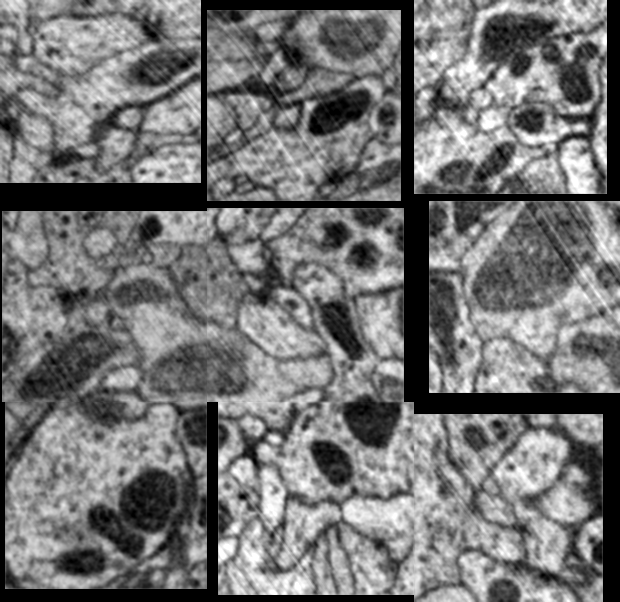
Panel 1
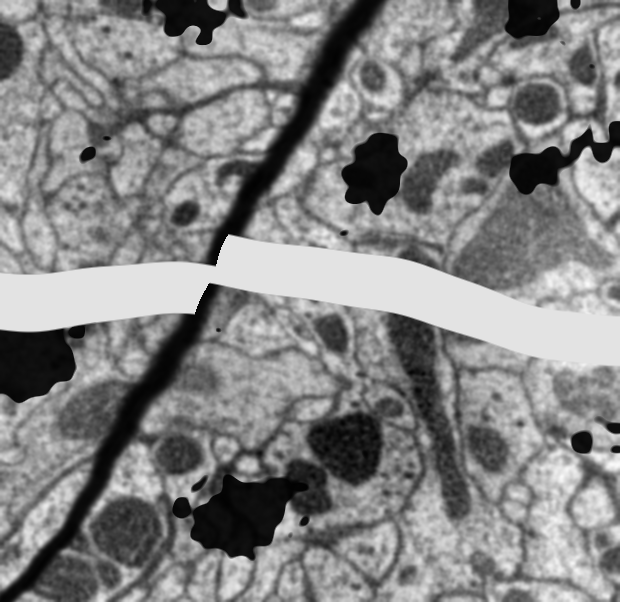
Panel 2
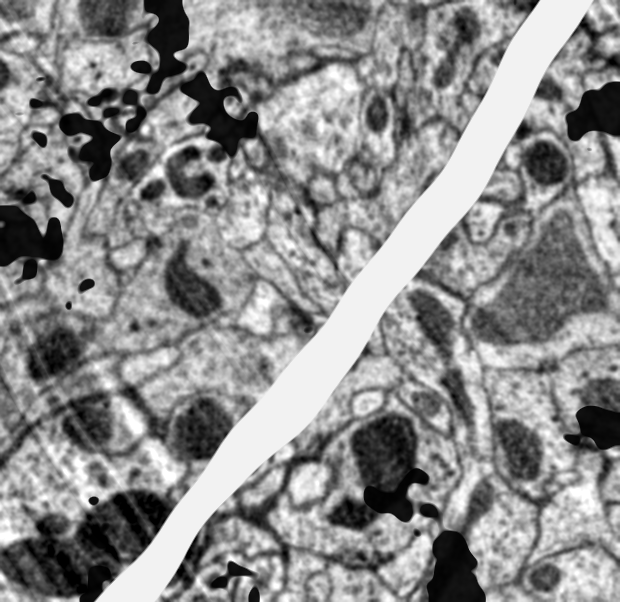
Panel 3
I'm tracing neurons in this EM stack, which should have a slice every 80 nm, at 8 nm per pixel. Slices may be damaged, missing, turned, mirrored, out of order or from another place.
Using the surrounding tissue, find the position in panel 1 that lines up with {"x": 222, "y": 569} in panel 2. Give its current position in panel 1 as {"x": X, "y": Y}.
{"x": 258, "y": 543}

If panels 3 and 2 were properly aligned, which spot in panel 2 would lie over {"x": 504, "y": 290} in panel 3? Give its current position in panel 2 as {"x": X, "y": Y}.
{"x": 481, "y": 233}

